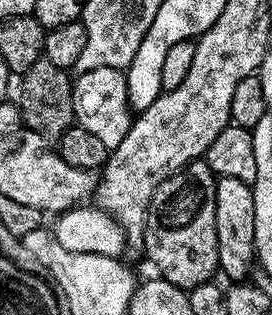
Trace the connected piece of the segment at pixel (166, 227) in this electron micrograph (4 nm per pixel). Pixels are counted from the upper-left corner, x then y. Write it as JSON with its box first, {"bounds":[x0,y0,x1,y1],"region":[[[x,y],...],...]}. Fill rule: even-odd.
{"bounds":[143,159,220,290],"region":[[[207,159],[194,160],[154,190],[154,198],[148,207],[143,251],[148,252],[163,279],[185,290],[209,283],[220,267],[216,229],[217,179]]]}

